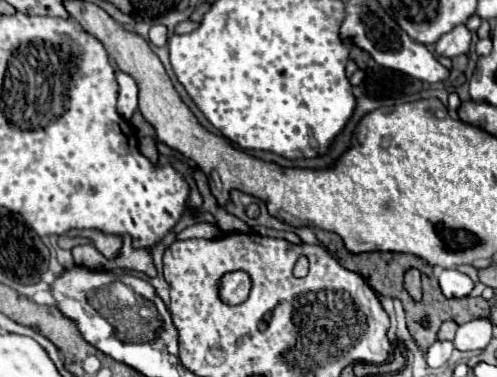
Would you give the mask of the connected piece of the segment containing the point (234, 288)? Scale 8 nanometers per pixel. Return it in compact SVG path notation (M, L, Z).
M243 270L227 272L219 278L219 298L229 306L243 304L249 296L249 290L251 290L251 278Z

